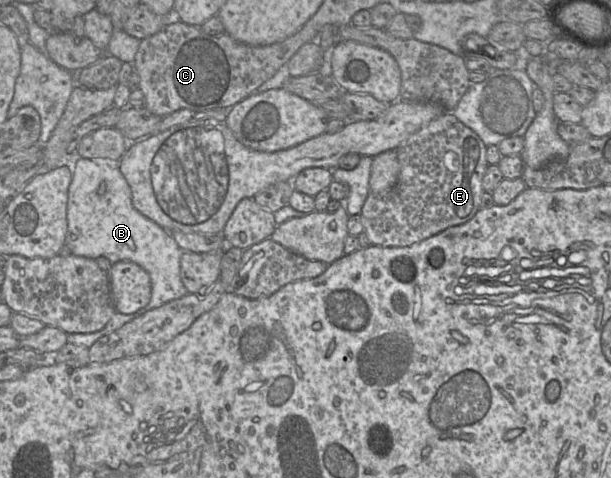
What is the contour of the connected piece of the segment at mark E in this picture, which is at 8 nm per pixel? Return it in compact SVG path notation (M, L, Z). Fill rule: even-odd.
M444 112L430 121L395 150L400 163L396 184L385 195L369 193L359 214L363 232L368 236L372 246L410 246L451 226L467 222L480 209L484 192L482 180L488 166L487 146L471 128L459 121L451 112Z

